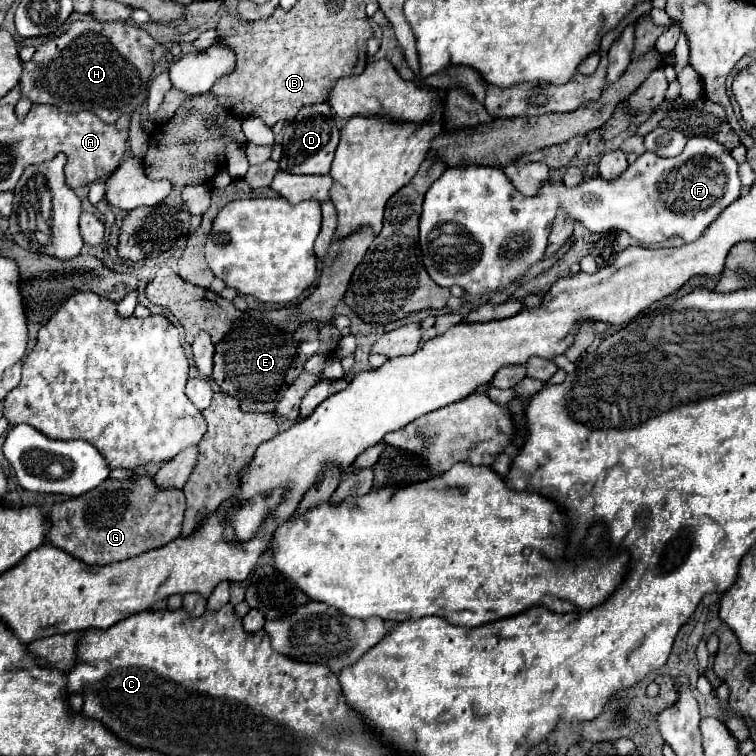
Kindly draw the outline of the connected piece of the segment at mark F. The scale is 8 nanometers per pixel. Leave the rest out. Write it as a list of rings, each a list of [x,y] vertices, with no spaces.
[[[694,136],[694,138],[688,140],[688,144],[682,150],[682,154],[678,154],[674,158],[662,158],[662,156],[658,156],[654,152],[644,152],[642,156],[638,156],[638,160],[634,164],[630,164],[626,168],[626,172],[620,176],[620,180],[606,182],[606,180],[600,180],[600,176],[590,178],[590,180],[584,180],[582,182],[582,222],[588,224],[588,228],[592,232],[596,232],[596,230],[598,232],[608,232],[608,228],[612,228],[612,230],[626,230],[634,240],[638,240],[642,244],[658,244],[662,240],[668,240],[670,236],[680,236],[680,238],[684,238],[684,242],[696,242],[704,234],[704,230],[712,224],[712,220],[716,220],[718,214],[740,196],[740,188],[742,188],[742,184],[740,184],[736,160],[730,156],[730,152],[722,144],[716,144],[716,140],[704,140],[702,136]]]

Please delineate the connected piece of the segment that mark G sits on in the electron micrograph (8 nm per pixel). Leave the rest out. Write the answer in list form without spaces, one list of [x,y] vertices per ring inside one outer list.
[[[134,476],[128,480],[108,478],[88,494],[82,494],[78,498],[70,498],[66,502],[52,506],[52,514],[48,512],[48,524],[52,520],[52,530],[48,530],[46,534],[46,542],[66,550],[68,554],[76,556],[78,560],[84,560],[86,564],[104,566],[110,562],[138,556],[152,548],[160,548],[172,542],[174,538],[178,538],[182,532],[184,508],[186,508],[186,500],[182,490],[158,490],[150,476]]]

